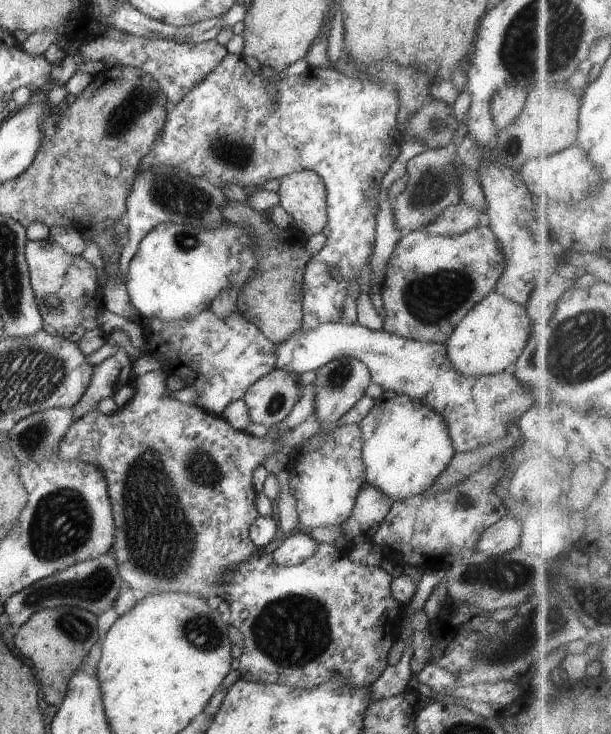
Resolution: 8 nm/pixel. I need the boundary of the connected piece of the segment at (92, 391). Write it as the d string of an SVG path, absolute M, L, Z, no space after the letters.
M116 345L115 353L110 358L94 366L94 374L86 392L73 406L75 420L96 410L98 403L104 398L113 398L123 384L134 386L137 377L127 350Z

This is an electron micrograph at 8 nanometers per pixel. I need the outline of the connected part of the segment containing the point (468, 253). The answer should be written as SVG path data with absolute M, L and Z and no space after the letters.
M486 222L462 234L449 237L433 235L424 229L405 232L386 265L381 284L385 314L383 329L407 339L445 344L454 327L468 314L468 311L489 292L495 290L498 279L504 271L503 250Z

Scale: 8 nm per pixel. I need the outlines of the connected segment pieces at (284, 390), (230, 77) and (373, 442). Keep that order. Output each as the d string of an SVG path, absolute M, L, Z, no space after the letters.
M275 368L254 382L243 396L251 422L269 428L282 422L298 402L300 380L296 373Z
M228 53L203 81L175 106L169 107L164 128L152 150L141 158L138 170L174 167L190 176L208 179L219 189L226 183L246 188L262 186L266 180L281 179L296 171L317 172L327 192L328 222L321 232L326 236L326 242L309 258L303 274L301 328L306 330L315 329L319 324L341 322L351 283L359 280L373 251L381 180L401 153L400 145L404 140L399 129L398 88L348 76L339 67L330 67L327 72L327 79L318 78L308 67L302 74L288 75L282 78L282 84L272 86L270 78L260 71L253 72L241 56Z
M390 391L385 393L382 398L375 399L374 406L370 409L370 412L359 422L360 430L362 431L361 437L362 443L362 460L365 464L365 480L366 483L372 485L373 487L379 488L383 495L390 497L392 500L398 498L408 498L411 496L418 496L423 490L426 490L433 482L438 478L438 475L450 464L452 457L455 453L455 448L453 447L448 427L446 421L443 419L442 415L439 415L438 411L433 411L432 407L424 403L419 403L417 400L412 400L410 395L394 394Z

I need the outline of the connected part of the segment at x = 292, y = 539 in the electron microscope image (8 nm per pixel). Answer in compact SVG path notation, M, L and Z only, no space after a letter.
M298 529L273 551L274 563L287 567L299 565L317 551L319 544L309 531Z

